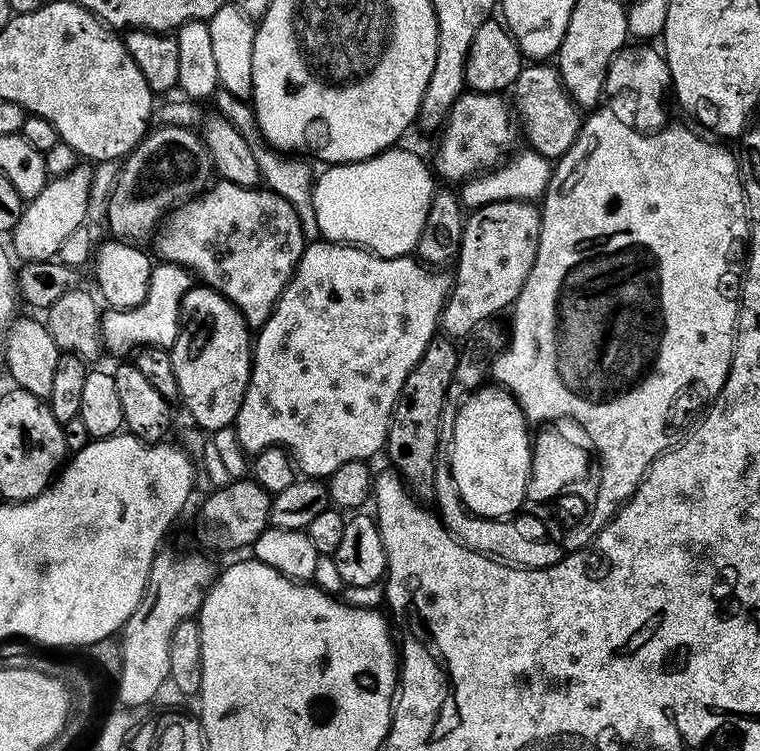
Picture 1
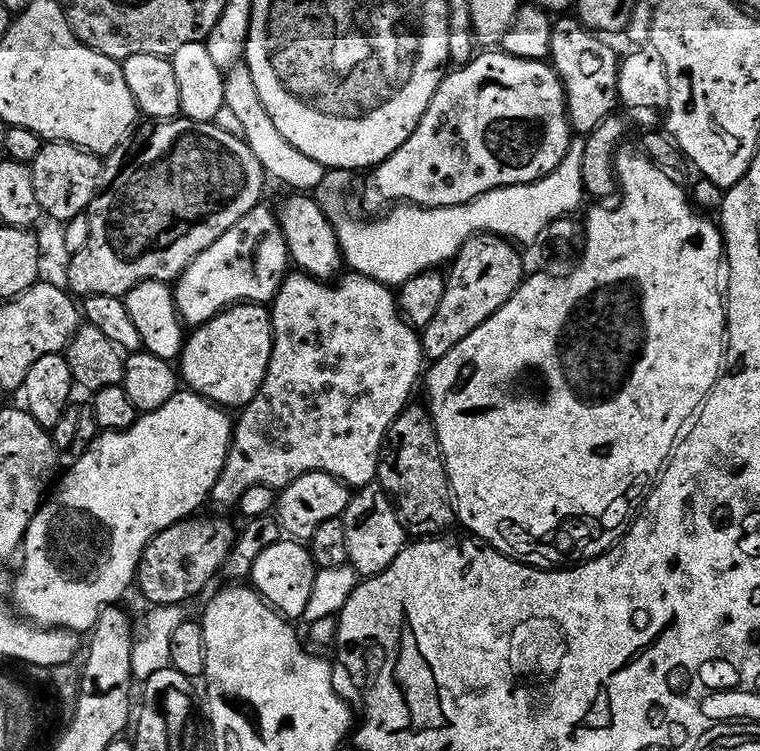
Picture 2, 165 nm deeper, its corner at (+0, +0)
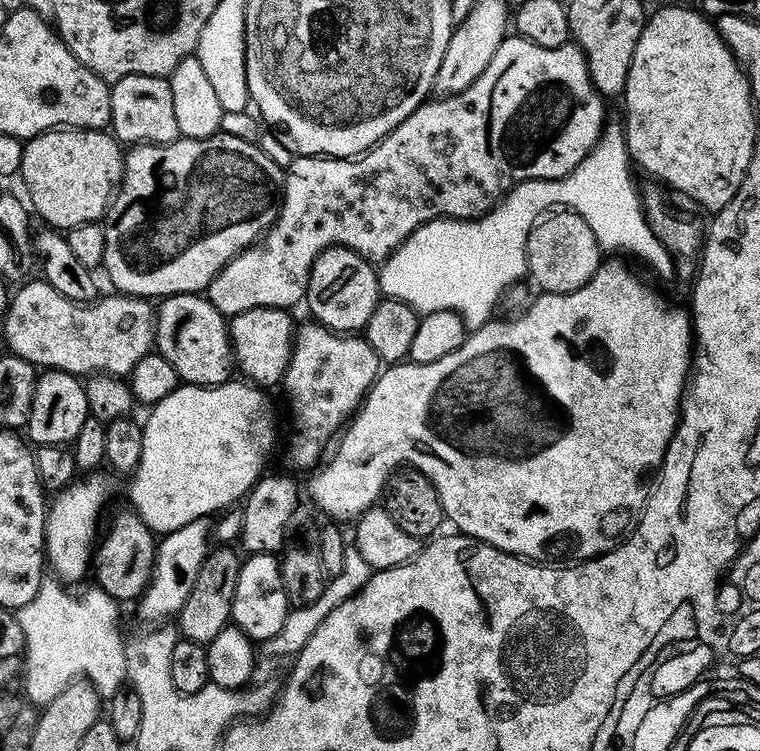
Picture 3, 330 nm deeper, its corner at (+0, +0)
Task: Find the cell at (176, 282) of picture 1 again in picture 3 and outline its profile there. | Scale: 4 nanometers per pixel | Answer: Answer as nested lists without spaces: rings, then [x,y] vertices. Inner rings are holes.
[[[509,35],[498,46],[494,58],[490,58],[490,66],[482,70],[482,74],[466,90],[453,96],[432,98],[415,108],[410,115],[401,122],[393,132],[381,138],[379,144],[373,144],[367,152],[355,158],[329,158],[327,156],[296,156],[286,168],[284,177],[284,200],[280,204],[280,213],[276,223],[249,248],[242,249],[235,258],[228,263],[220,273],[212,279],[206,289],[210,303],[214,305],[226,318],[242,314],[246,310],[255,308],[282,308],[292,310],[296,303],[303,301],[308,294],[308,279],[314,262],[327,248],[352,248],[369,262],[383,262],[418,226],[431,220],[447,218],[450,220],[477,220],[485,216],[499,200],[524,180],[553,180],[568,176],[590,154],[590,150],[600,140],[604,130],[606,115],[604,116],[605,97],[592,84],[588,63],[584,52],[569,42],[557,48],[538,46],[534,42],[524,39],[523,36]]]

